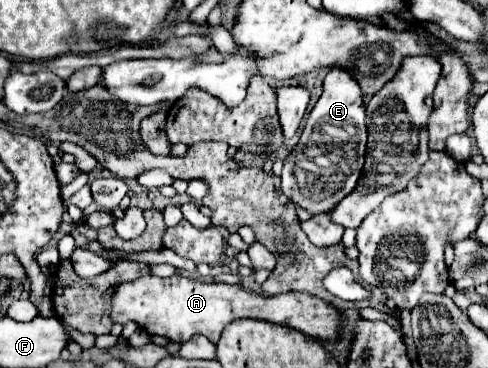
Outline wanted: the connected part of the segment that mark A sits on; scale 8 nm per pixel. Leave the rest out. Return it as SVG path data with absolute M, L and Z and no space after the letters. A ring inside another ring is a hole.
M148 274L138 280L116 286L112 294L112 322L118 322L118 324L136 322L148 334L166 336L172 342L179 344L188 342L188 338L196 334L202 334L210 342L216 344L220 340L224 326L242 318L282 324L320 340L334 340L340 330L340 312L332 308L330 304L326 304L324 300L304 294L304 292L262 296L262 294L244 290L242 286L200 282L200 280L192 280L178 274L170 278Z

